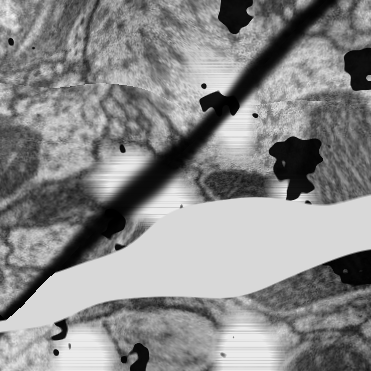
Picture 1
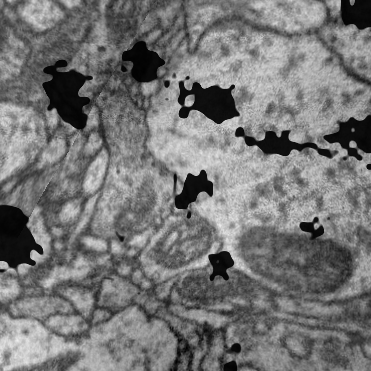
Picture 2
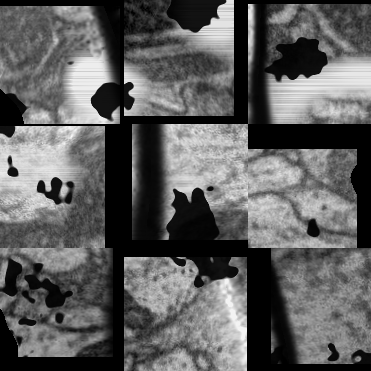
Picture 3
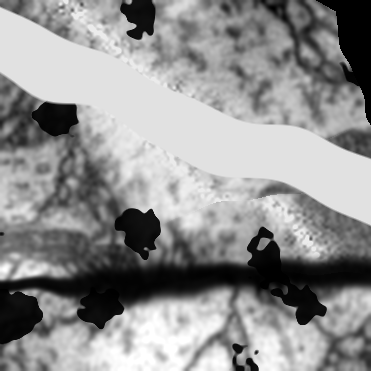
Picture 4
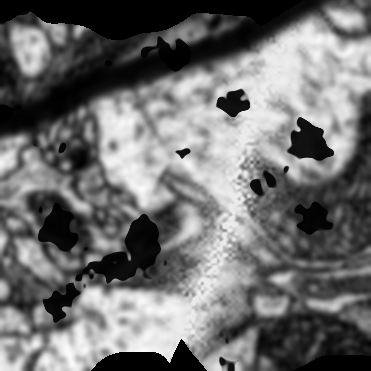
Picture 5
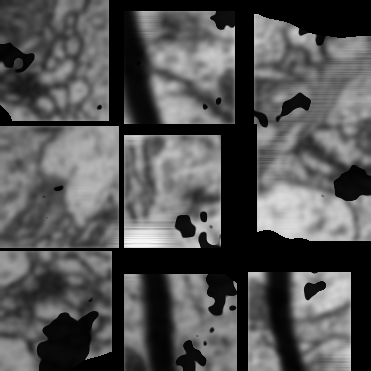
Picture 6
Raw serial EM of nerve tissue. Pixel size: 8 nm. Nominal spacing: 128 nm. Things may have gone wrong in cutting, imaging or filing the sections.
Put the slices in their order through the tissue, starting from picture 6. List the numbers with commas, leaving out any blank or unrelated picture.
6, 2, 3, 5, 1, 4

